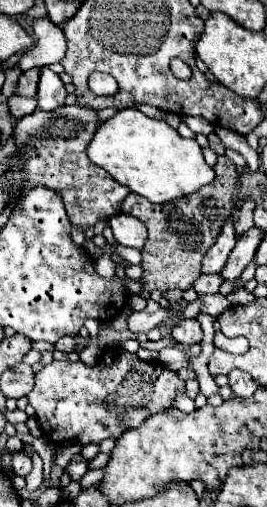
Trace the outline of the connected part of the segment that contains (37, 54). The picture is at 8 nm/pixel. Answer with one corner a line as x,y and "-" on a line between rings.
40,18
34,22
36,46
22,54
18,66
20,70
42,68
50,62
60,62
66,54
66,38
56,24
50,24
48,18

